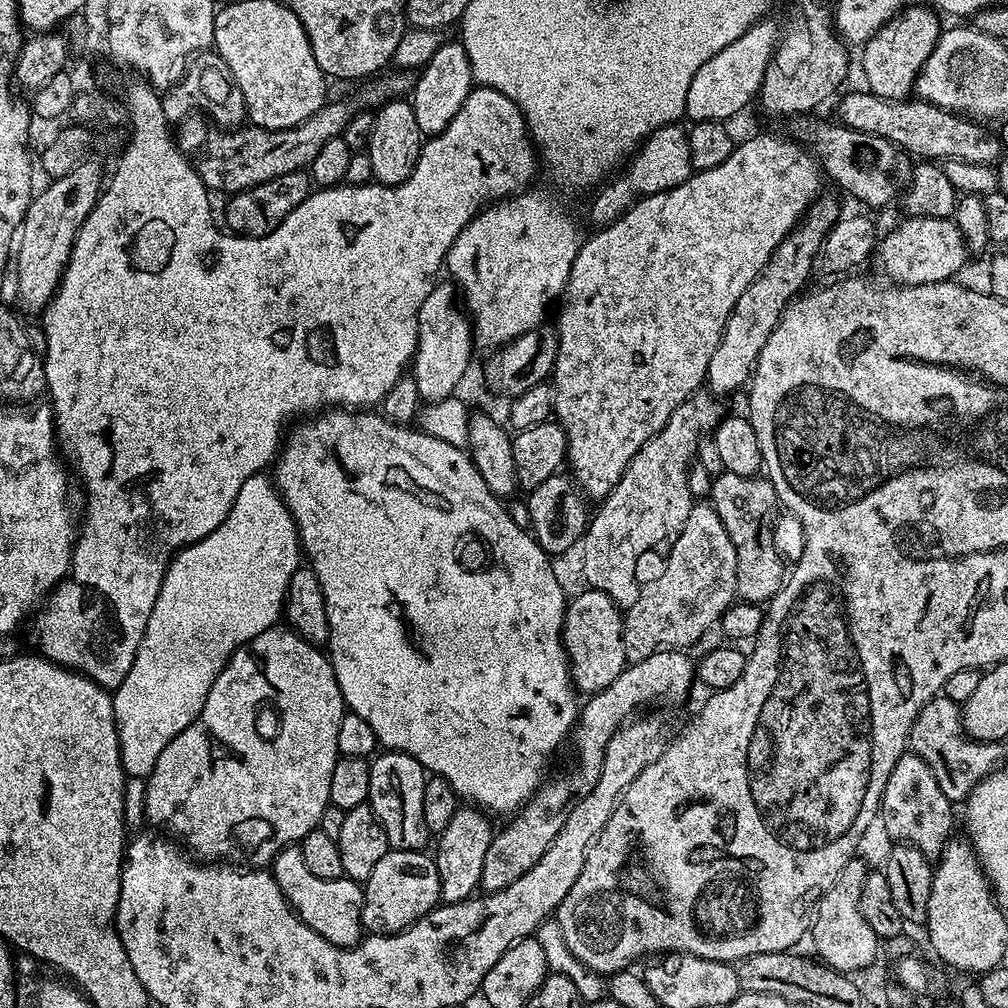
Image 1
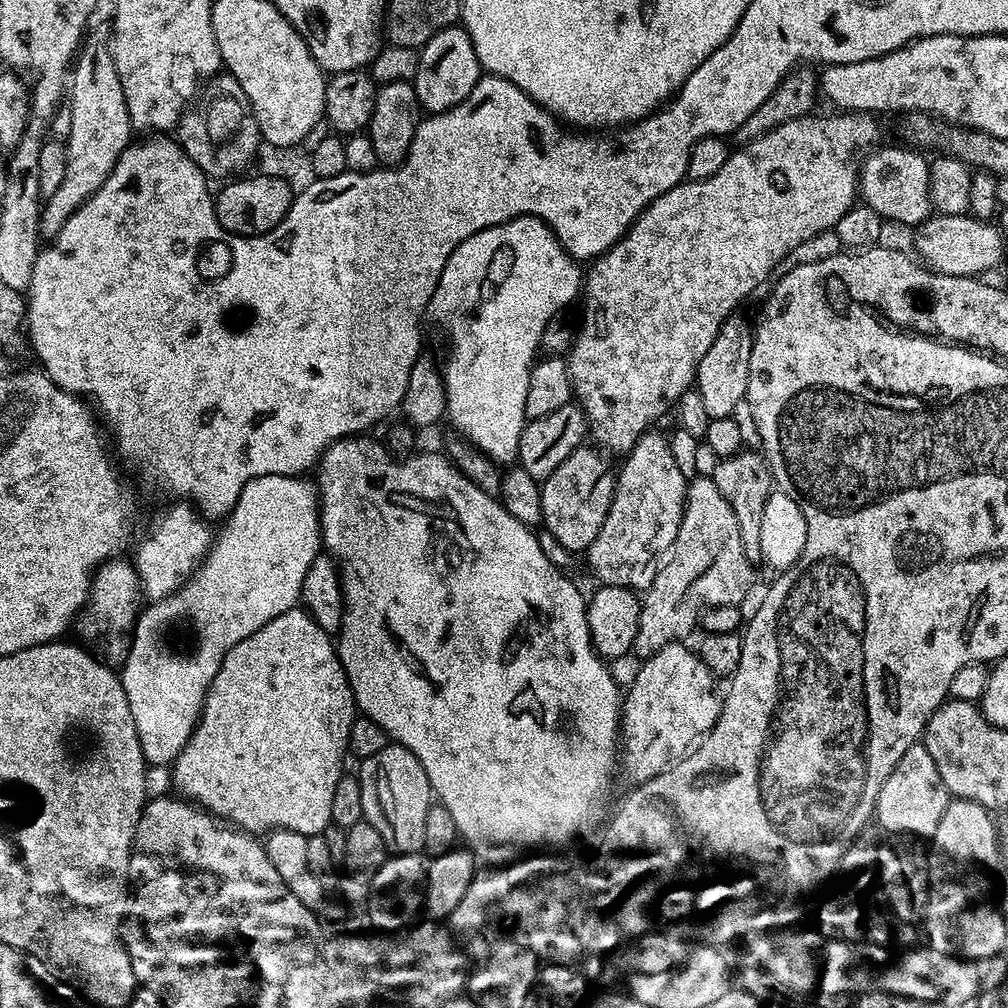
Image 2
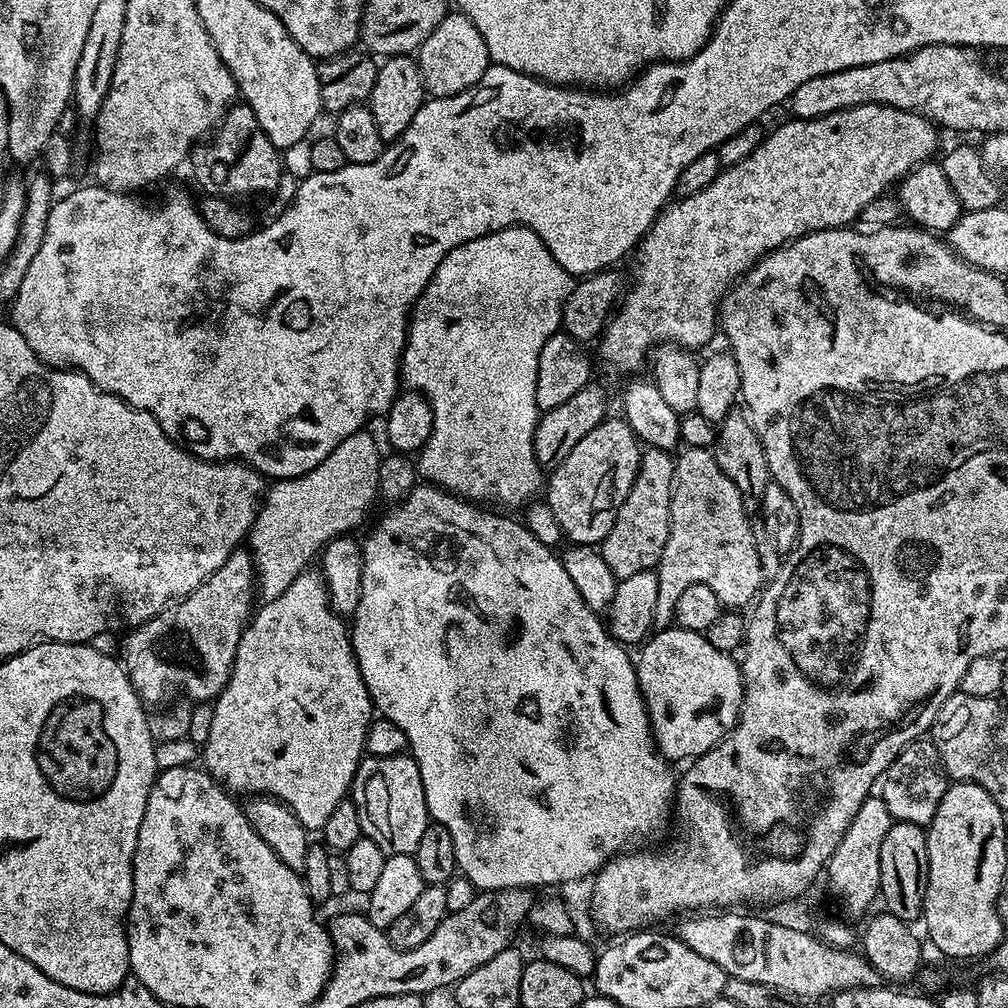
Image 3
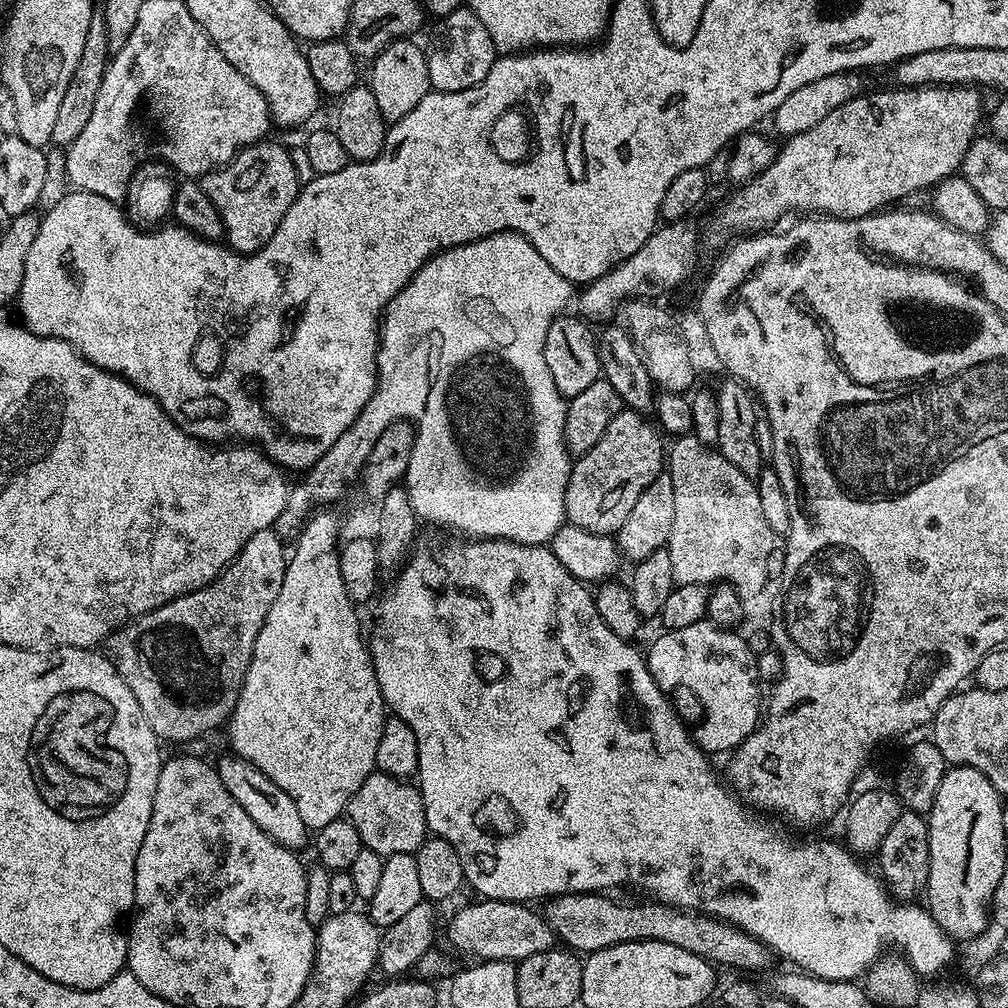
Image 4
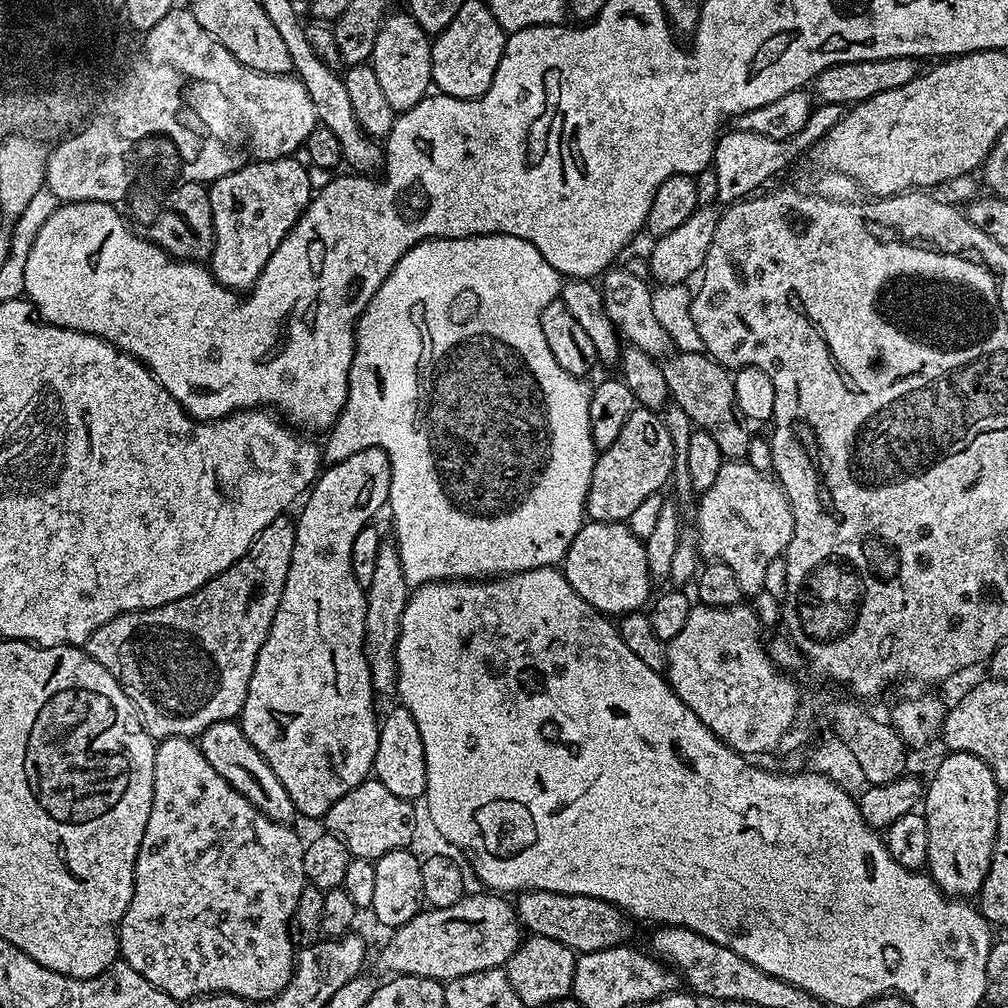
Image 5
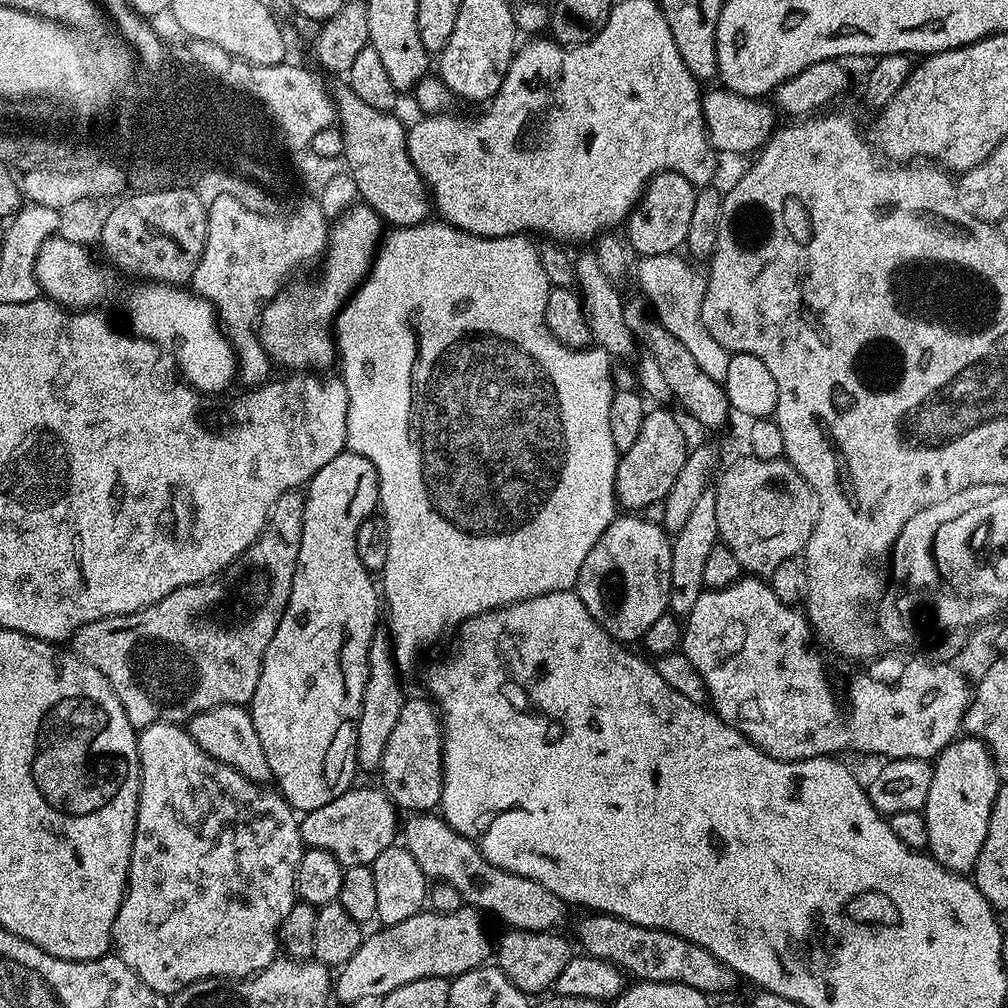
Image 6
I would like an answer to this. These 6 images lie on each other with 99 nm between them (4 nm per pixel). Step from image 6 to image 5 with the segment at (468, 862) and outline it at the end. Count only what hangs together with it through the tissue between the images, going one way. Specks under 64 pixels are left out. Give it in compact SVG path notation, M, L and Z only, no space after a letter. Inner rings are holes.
M550 890L521 892L515 897L514 907L521 925L531 935L554 938L562 946L577 954L601 952L607 948L618 948L629 943L632 936L633 917L616 904L582 894L562 894Z

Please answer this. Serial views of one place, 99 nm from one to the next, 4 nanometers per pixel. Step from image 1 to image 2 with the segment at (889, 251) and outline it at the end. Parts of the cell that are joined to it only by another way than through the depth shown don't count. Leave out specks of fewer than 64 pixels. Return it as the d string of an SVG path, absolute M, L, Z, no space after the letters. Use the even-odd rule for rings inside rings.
M933 214L915 229L919 259L933 272L947 276L975 276L988 272L1004 256L1005 233L995 223L978 220L971 214L941 216Z

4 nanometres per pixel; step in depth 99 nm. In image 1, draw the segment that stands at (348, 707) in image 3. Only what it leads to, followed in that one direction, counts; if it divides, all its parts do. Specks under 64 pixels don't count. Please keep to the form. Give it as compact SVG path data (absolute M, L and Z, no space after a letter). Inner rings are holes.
M273 626L268 628L262 634L258 634L258 638L254 638L250 642L246 642L240 649L232 654L230 659L226 662L226 666L218 674L218 678L214 682L214 686L210 686L210 694L206 698L206 706L202 706L202 710L198 714L198 718L190 726L186 726L186 730L182 730L182 734L178 734L178 738L174 738L170 742L170 746L166 746L166 750L162 750L162 754L158 754L158 762L154 766L154 770L146 777L146 784L148 789L144 792L144 812L148 815L149 825L160 826L156 824L165 824L169 828L167 831L171 833L177 841L182 842L183 847L187 849L193 857L199 858L204 862L240 862L245 856L247 863L252 866L268 866L271 865L272 860L282 851L283 848L295 845L297 842L303 840L306 834L310 834L320 823L322 818L322 810L326 810L330 798L330 774L334 774L334 766L340 756L338 750L338 725L342 723L342 718L345 714L344 699L342 698L342 690L338 690L338 678L334 678L334 670L332 669L332 662L327 655L317 645L311 644L310 641L302 639L298 633L292 631L287 626Z

